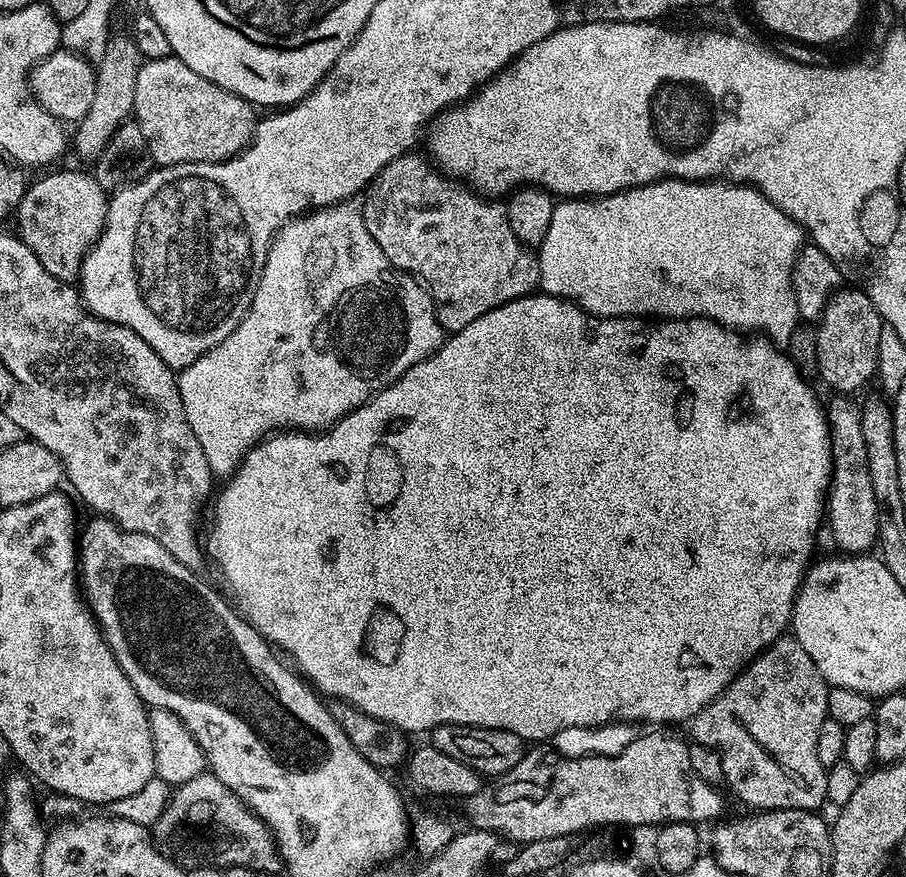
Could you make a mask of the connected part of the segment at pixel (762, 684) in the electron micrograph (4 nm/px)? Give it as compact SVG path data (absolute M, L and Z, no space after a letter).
M785 634L780 639L765 648L760 655L753 658L746 667L732 679L724 690L716 698L708 703L697 716L693 716L690 721L692 727L691 739L698 744L710 746L722 758L722 770L724 771L724 784L732 787L732 792L744 804L749 804L752 810L771 810L774 808L789 808L790 810L820 810L825 807L828 795L826 794L826 769L822 762L818 762L818 729L822 722L828 719L828 689L830 685L825 680L818 666L814 666L814 658L802 650L802 646L791 635Z

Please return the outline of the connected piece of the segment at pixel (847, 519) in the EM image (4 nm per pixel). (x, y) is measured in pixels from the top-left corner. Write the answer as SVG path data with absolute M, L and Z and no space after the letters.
M836 394L832 396L832 401L827 401L826 412L830 417L830 431L834 437L834 463L832 465L832 478L830 481L830 487L828 490L828 495L826 497L826 516L830 521L830 527L832 529L832 540L834 544L837 544L839 551L844 554L868 554L877 547L878 541L876 535L878 534L878 502L874 502L874 491L871 485L871 476L869 467L867 465L867 456L866 456L866 441L862 438L862 426L860 425L860 409L858 407L857 401L852 401L854 399L849 398L844 394Z

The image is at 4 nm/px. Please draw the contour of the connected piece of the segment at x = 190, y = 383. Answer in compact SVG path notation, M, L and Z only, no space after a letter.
M355 203L331 204L328 208L318 208L305 212L294 220L288 221L276 233L268 246L268 257L264 269L260 271L260 280L256 283L256 293L252 295L252 304L248 313L240 319L240 325L218 346L214 346L206 354L202 354L190 366L179 369L178 390L182 398L182 410L186 414L186 422L190 422L190 430L194 430L194 438L198 438L198 446L202 446L202 454L206 454L206 462L210 466L213 477L227 478L236 471L244 455L266 436L273 435L274 430L323 430L331 428L348 412L362 406L376 393L390 386L410 366L422 362L427 356L433 356L446 339L444 327L436 317L436 306L431 299L400 301L400 284L392 264L378 250L378 242L370 238L370 230L366 230L366 222L362 218L359 207Z

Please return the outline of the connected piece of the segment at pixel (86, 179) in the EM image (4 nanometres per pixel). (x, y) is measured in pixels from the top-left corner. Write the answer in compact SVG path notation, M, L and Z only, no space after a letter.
M91 171L52 172L29 183L14 213L15 231L20 240L34 250L34 258L38 258L54 278L75 281L85 256L104 228L109 199L104 185L96 181Z

